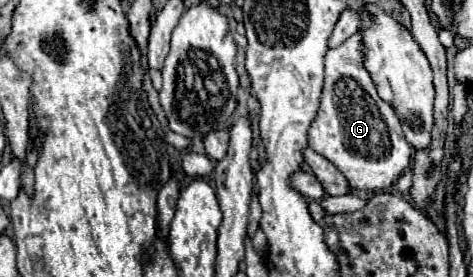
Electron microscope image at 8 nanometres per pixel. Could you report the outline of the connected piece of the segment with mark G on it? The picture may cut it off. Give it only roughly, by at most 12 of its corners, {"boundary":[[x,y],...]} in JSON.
{"boundary":[[363,29],[327,51],[309,147],[353,189],[409,167],[399,117],[363,63]]}

